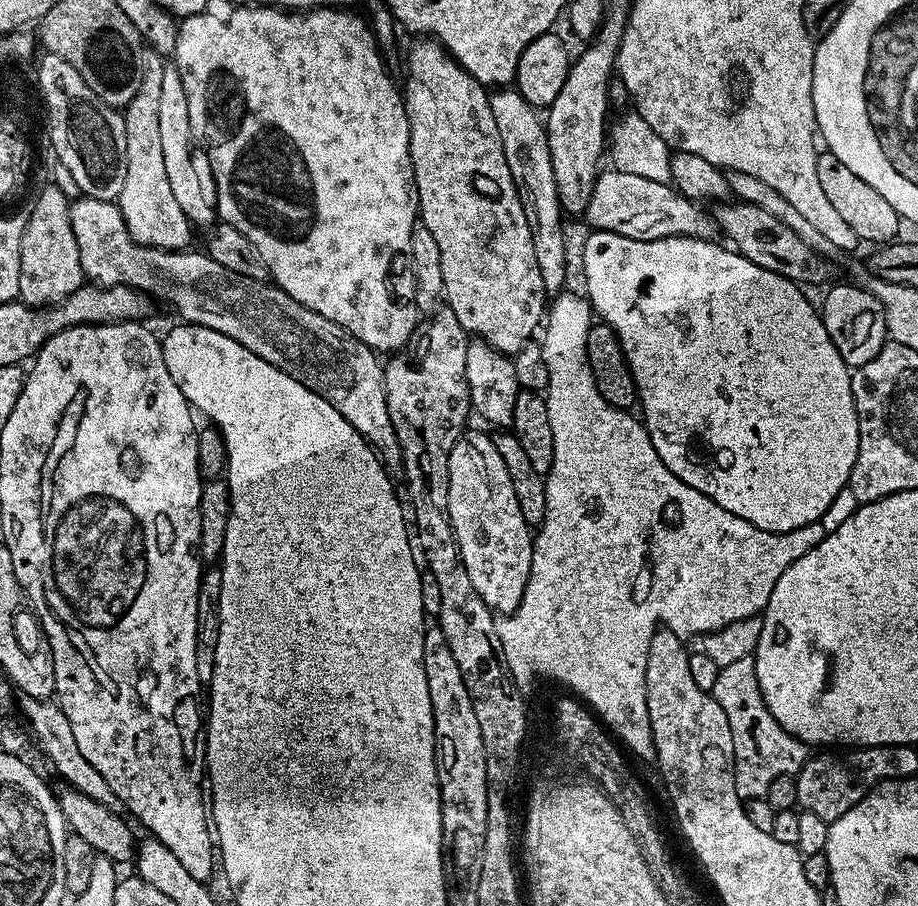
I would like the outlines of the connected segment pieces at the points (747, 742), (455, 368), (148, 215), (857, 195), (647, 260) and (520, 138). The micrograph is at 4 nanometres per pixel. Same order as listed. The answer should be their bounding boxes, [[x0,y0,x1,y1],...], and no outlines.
[[710,656,810,797],[384,306,487,620],[118,51,193,252],[816,150,902,246],[585,231,860,532],[489,88,566,296]]

